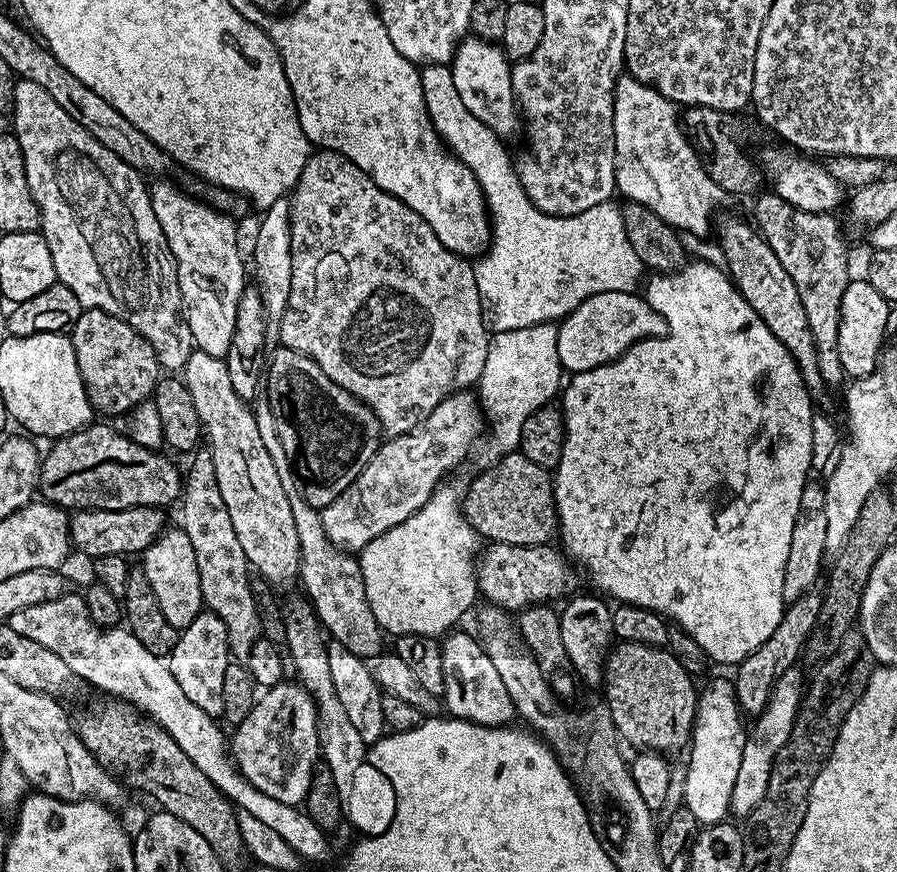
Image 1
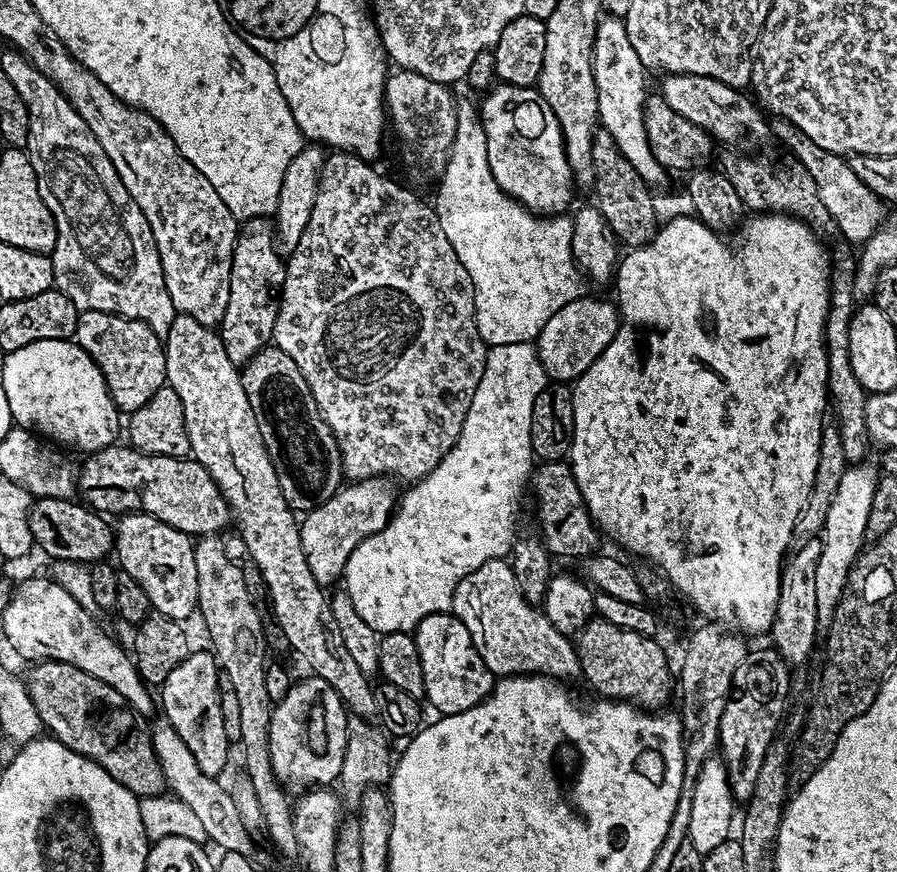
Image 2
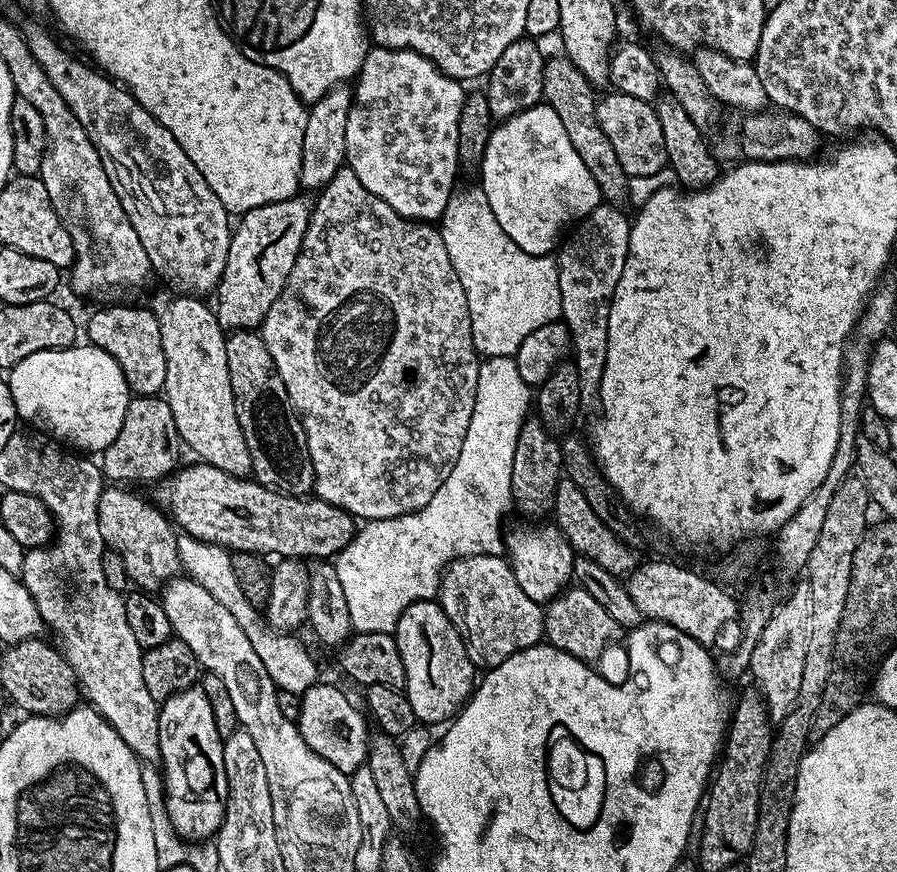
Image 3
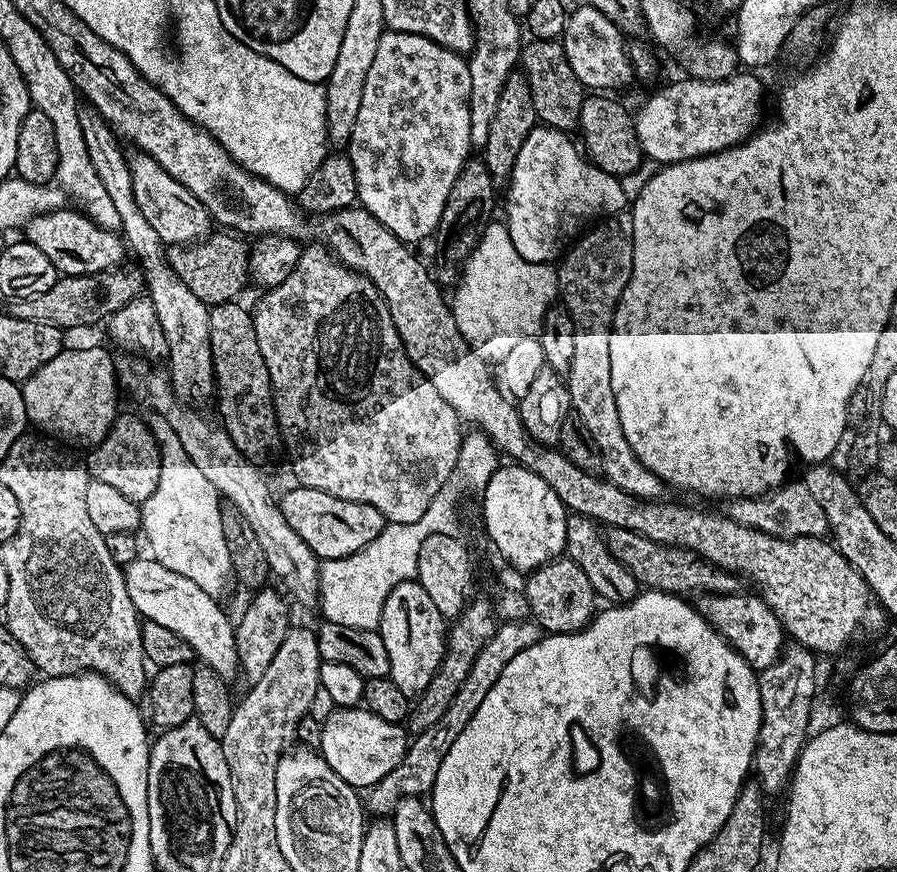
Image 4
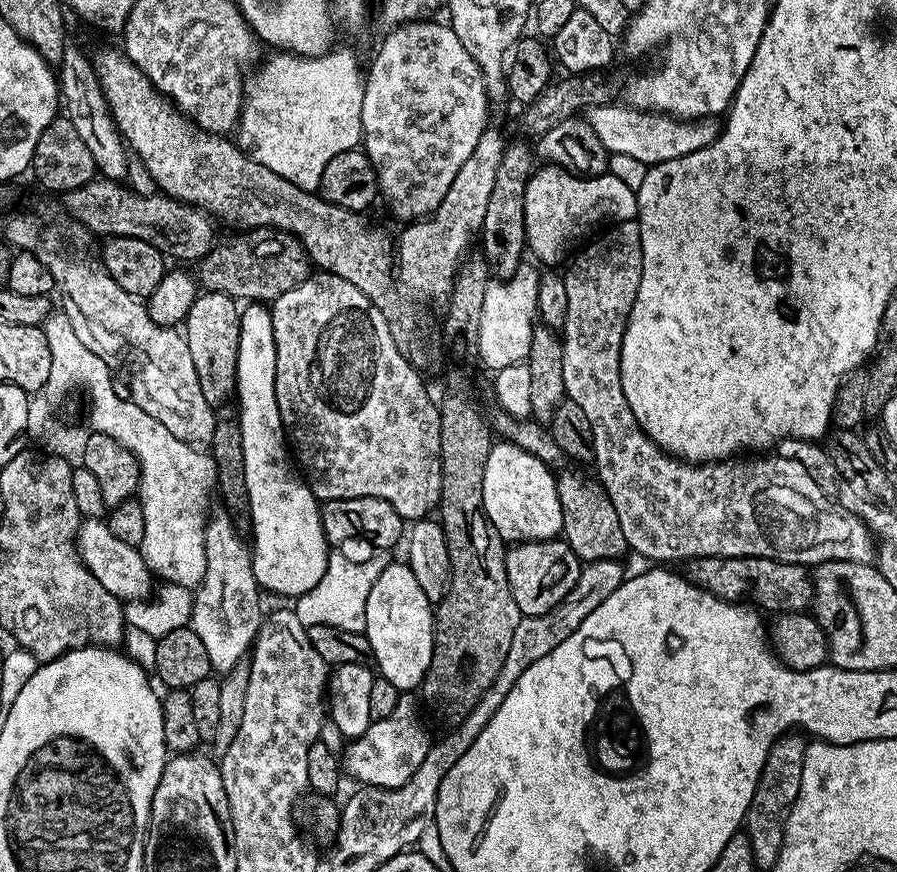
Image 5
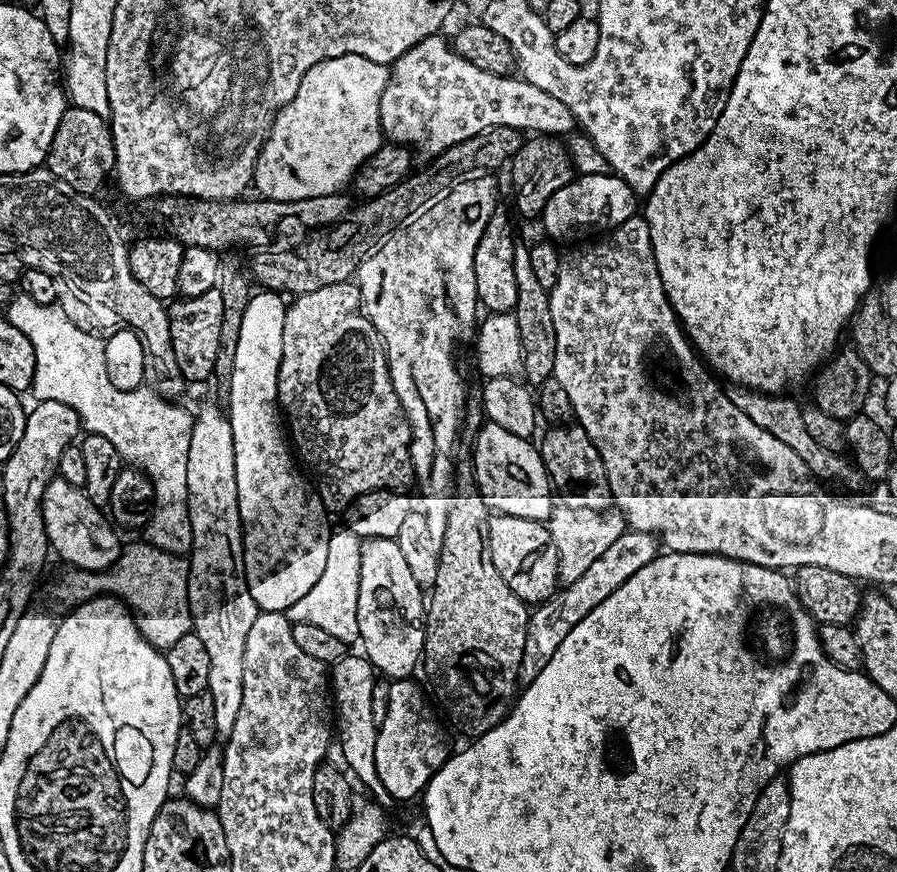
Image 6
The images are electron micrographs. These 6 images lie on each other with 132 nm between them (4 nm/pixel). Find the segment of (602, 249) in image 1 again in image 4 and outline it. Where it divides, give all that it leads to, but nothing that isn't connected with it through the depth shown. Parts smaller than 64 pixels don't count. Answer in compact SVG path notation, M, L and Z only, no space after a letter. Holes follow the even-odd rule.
M493 222L485 226L475 250L464 261L454 291L456 297L451 297L450 307L454 322L458 322L458 330L462 330L462 338L466 338L478 358L496 366L518 342L539 333L544 315L558 300L558 272L552 264L535 264L523 260L518 250L514 250L514 242L510 242L507 223Z

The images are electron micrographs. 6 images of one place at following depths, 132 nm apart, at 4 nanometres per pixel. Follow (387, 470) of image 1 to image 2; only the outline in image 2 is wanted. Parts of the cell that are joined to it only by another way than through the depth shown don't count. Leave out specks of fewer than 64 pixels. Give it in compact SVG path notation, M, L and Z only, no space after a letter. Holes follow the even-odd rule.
M384 478L357 480L341 487L336 495L322 502L322 506L303 513L299 521L302 554L306 554L310 574L314 574L321 586L329 586L335 580L337 583L343 577L346 562L356 547L387 526L398 504L397 493L392 493L388 484L391 483Z

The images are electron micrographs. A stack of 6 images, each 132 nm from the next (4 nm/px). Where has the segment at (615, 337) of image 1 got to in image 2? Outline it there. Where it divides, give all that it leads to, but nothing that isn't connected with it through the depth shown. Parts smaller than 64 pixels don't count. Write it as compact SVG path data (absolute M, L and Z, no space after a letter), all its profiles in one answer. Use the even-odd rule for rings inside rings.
M589 294L562 306L546 326L542 326L534 343L536 353L546 370L549 381L574 382L610 346L616 331L620 329L622 317L611 299L595 300Z

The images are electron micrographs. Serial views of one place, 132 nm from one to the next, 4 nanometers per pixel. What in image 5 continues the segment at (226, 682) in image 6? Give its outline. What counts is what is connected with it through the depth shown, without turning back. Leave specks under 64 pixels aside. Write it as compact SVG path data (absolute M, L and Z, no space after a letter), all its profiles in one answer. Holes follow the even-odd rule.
M217 510L207 517L204 526L206 574L194 592L190 627L206 645L206 654L210 654L212 670L216 674L227 674L245 659L256 642L256 631L262 623L262 589L254 578L249 545L241 538L227 512Z

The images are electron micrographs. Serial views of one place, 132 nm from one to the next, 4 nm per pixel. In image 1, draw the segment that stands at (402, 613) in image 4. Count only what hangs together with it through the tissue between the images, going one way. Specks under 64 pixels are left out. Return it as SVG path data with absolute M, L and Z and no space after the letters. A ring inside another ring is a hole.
M453 630L443 637L442 674L444 675L443 707L449 717L457 720L469 720L471 724L481 724L498 728L508 726L517 719L514 702L510 702L510 694L494 662L490 662L490 654L486 654L483 644L475 635Z

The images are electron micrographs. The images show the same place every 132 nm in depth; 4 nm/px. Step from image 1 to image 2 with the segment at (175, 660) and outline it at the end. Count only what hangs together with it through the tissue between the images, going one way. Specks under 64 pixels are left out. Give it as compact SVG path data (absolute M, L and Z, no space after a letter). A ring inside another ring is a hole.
M192 650L185 660L170 670L170 674L166 674L163 684L158 688L158 704L164 707L163 719L175 730L178 738L186 742L186 750L190 750L190 754L194 754L194 762L198 762L198 770L214 777L219 777L220 771L227 766L230 748L226 726L222 726L221 675L216 657L211 651Z

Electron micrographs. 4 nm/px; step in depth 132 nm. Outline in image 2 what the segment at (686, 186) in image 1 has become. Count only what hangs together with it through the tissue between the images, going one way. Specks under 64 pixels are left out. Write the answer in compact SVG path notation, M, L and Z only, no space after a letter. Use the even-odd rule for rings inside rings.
M604 18L596 25L596 40L592 44L592 69L594 82L598 90L598 108L600 110L599 127L609 132L618 142L618 150L638 170L645 184L660 186L666 175L666 169L654 158L648 145L646 122L644 121L644 102L650 95L650 89L644 85L646 69L642 58L638 58L630 38L626 34L623 19Z

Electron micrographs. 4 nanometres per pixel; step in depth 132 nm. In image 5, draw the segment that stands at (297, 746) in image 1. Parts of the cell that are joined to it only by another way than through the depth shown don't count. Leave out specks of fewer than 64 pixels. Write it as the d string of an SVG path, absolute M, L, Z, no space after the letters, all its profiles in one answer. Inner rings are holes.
M401 694L398 706L388 717L373 720L351 741L352 744L342 752L342 768L361 785L374 788L397 788L412 777L414 770L422 766L430 747L428 732L420 721L420 712L416 709L415 695Z

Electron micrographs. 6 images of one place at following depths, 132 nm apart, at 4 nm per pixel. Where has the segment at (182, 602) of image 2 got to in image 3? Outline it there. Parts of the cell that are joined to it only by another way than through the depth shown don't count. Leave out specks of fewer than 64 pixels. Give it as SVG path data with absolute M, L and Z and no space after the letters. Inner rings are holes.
M105 487L98 498L98 530L102 530L105 545L122 558L128 579L137 589L159 589L181 571L180 555L176 549L177 533L167 515L151 499L143 500L120 488L123 487Z

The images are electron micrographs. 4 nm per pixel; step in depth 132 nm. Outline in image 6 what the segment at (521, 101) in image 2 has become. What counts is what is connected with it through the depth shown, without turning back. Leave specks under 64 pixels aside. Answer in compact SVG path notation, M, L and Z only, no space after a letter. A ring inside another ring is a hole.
M615 174L577 175L546 202L542 217L543 235L553 242L561 242L560 240L580 242L597 234L611 232L613 228L622 226L622 222L637 215L637 212L638 197L620 176Z

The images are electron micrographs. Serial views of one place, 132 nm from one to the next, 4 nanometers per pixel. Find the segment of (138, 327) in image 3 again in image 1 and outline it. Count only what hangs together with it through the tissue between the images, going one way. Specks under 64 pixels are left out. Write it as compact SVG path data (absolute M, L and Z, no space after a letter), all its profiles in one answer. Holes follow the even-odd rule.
M101 308L81 311L78 322L70 330L70 339L88 401L99 415L101 412L108 416L104 418L118 417L155 393L156 384L162 379L162 369L154 354L154 346L122 322L122 318L106 314Z

